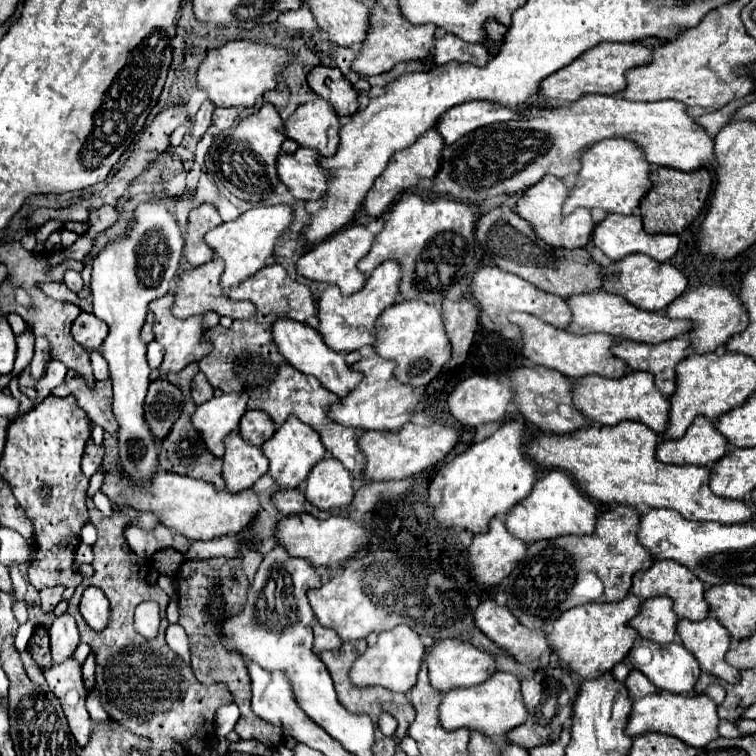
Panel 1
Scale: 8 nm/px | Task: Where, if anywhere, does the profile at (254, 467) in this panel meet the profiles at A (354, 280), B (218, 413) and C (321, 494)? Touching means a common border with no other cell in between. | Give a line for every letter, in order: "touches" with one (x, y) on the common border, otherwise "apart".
A: apart
B: touches (223, 441)
C: apart

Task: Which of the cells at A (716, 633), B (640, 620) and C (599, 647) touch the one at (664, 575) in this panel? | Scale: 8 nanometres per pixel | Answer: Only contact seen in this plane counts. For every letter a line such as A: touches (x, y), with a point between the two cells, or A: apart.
A: touches (694, 620)
B: touches (671, 602)
C: touches (636, 596)

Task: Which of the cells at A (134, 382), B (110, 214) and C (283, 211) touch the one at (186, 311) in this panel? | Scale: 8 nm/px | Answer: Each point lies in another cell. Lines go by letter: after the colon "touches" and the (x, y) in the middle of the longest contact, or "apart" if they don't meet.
A: touches (175, 278)
B: apart
C: touches (222, 272)

